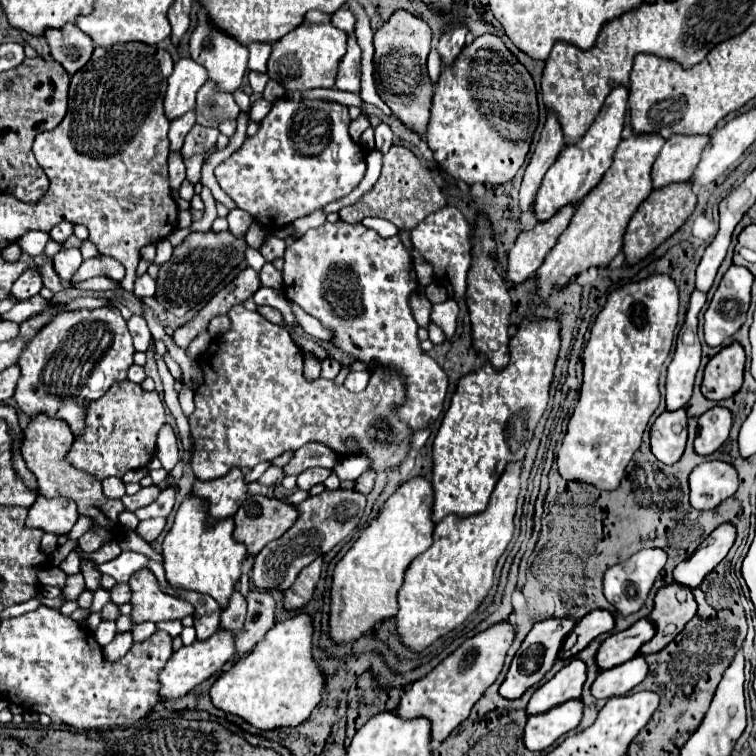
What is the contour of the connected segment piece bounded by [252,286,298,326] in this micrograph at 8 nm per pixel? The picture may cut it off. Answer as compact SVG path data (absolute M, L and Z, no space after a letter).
M262 286L262 288L254 294L252 300L254 300L254 304L268 304L268 306L280 310L280 314L284 316L286 324L298 326L298 320L296 320L292 308L290 308L290 302L288 302L286 296L282 294L282 290L274 290L274 288L264 288L264 286Z

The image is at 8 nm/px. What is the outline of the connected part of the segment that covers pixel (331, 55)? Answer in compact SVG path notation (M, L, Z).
M302 22L296 30L286 34L282 40L272 44L268 60L268 76L280 82L288 92L308 88L334 88L338 62L346 54L348 34L336 28L332 22Z

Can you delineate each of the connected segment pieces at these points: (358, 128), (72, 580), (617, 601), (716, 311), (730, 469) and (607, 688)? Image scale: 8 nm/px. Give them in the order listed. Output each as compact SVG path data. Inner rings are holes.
M360 114L356 120L352 120L350 122L350 130L348 130L348 134L350 134L350 138L358 144L360 142L360 136L362 136L362 132L366 130L370 126L370 122L368 122L368 116L366 114Z
M78 572L78 574L66 578L66 584L62 588L62 596L68 602L76 602L78 596L82 594L82 590L84 590L84 576Z
M648 548L648 550L636 552L626 562L608 568L604 574L604 596L606 596L606 600L610 604L614 604L614 608L622 616L630 616L630 614L638 612L644 606L648 592L650 592L656 576L660 574L660 570L664 568L664 564L666 564L666 552L660 548Z
M732 264L726 270L704 314L704 340L708 346L720 346L746 322L752 282L754 276L748 268Z
M712 460L690 474L690 504L696 510L712 510L738 490L738 474L732 464Z
M636 656L616 668L602 670L596 680L590 686L590 692L596 700L600 698L612 698L612 696L624 696L630 692L636 684L640 684L648 674L648 664L642 656Z

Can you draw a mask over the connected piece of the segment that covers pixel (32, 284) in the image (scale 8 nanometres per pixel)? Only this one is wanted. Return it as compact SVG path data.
M26 270L14 284L10 294L18 300L28 300L32 296L36 296L42 288L42 278L38 278L36 270Z

